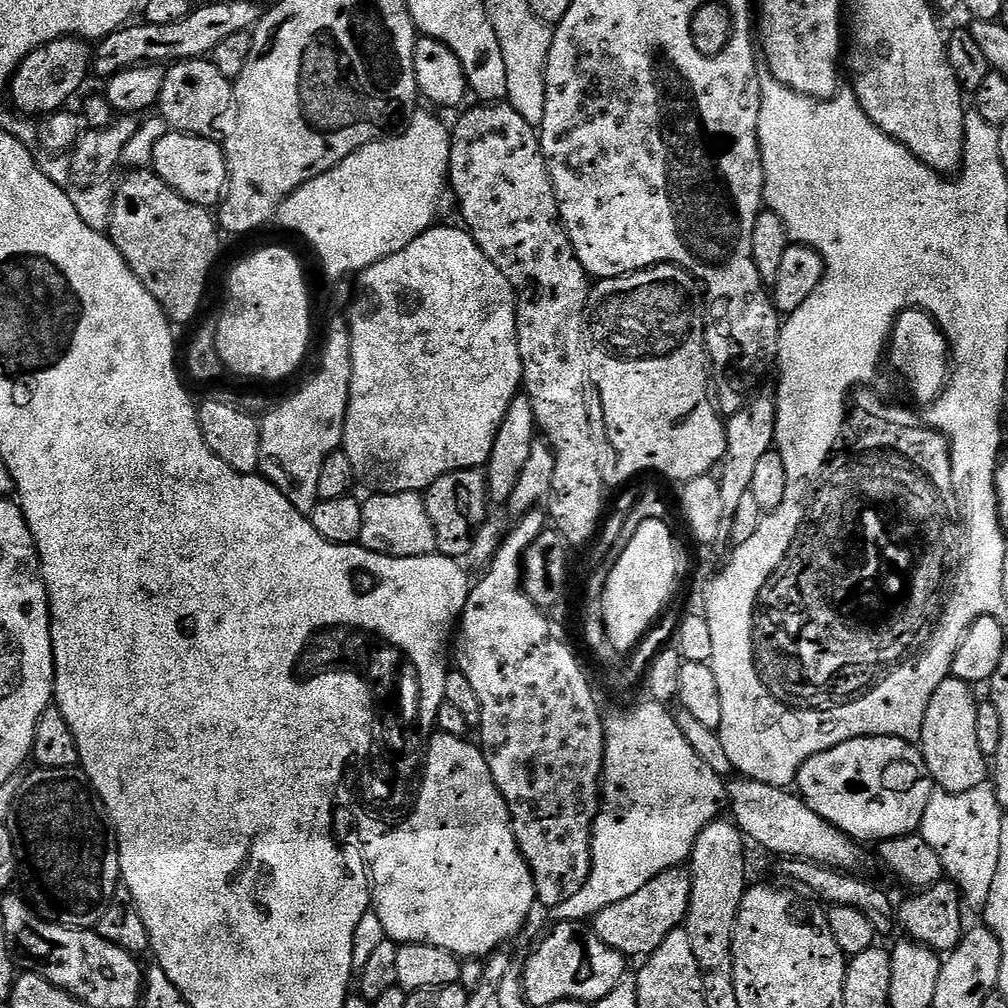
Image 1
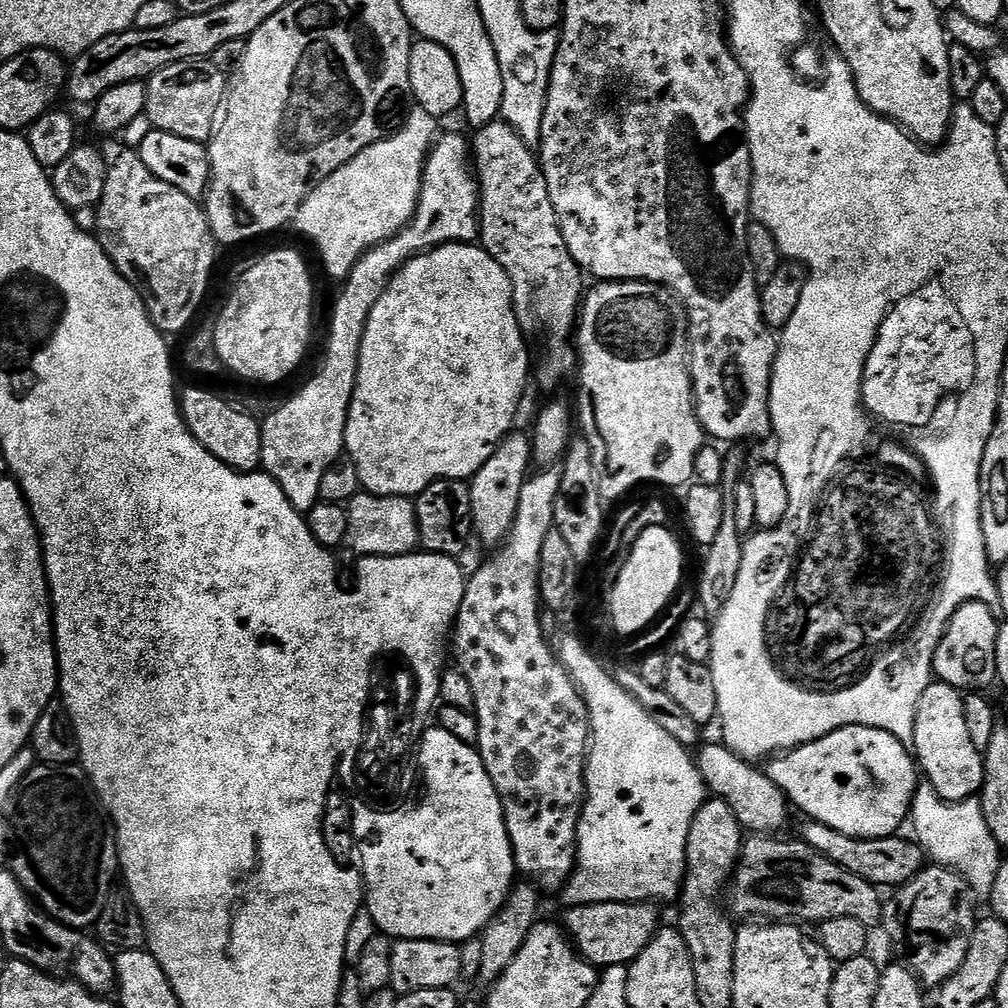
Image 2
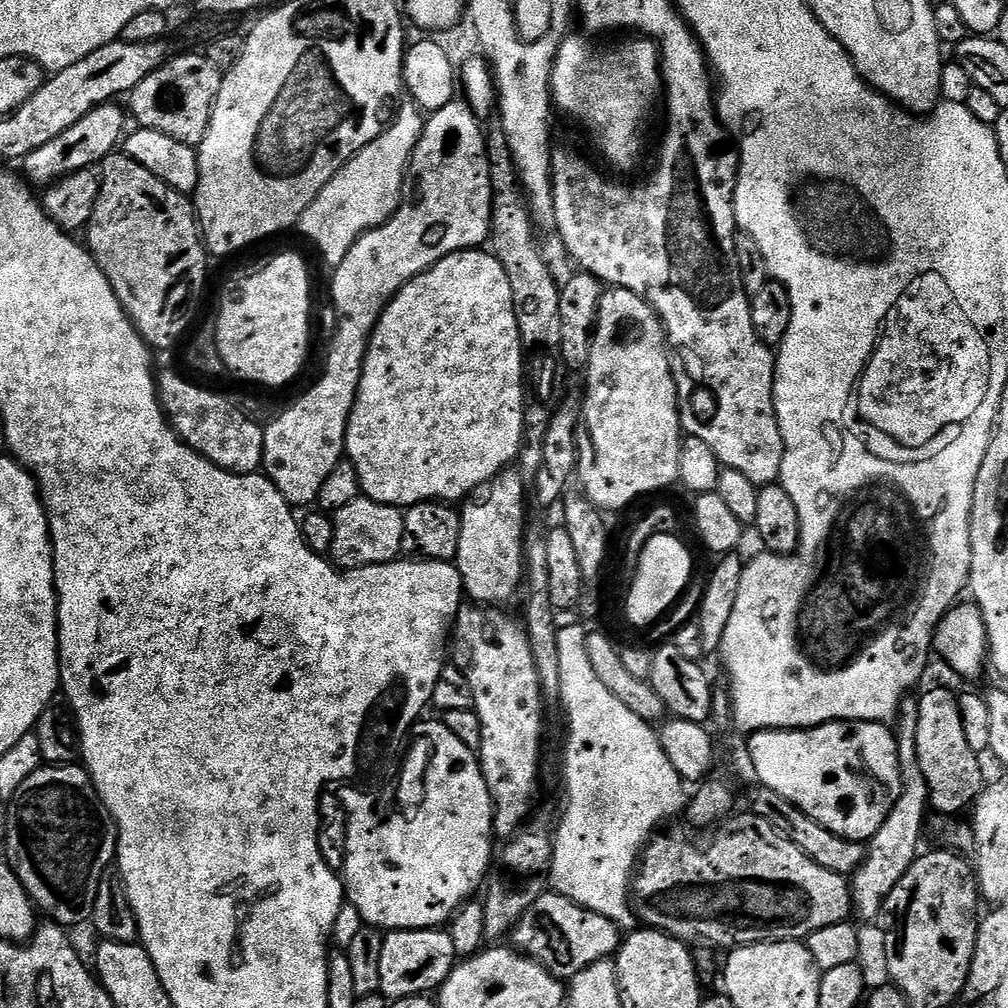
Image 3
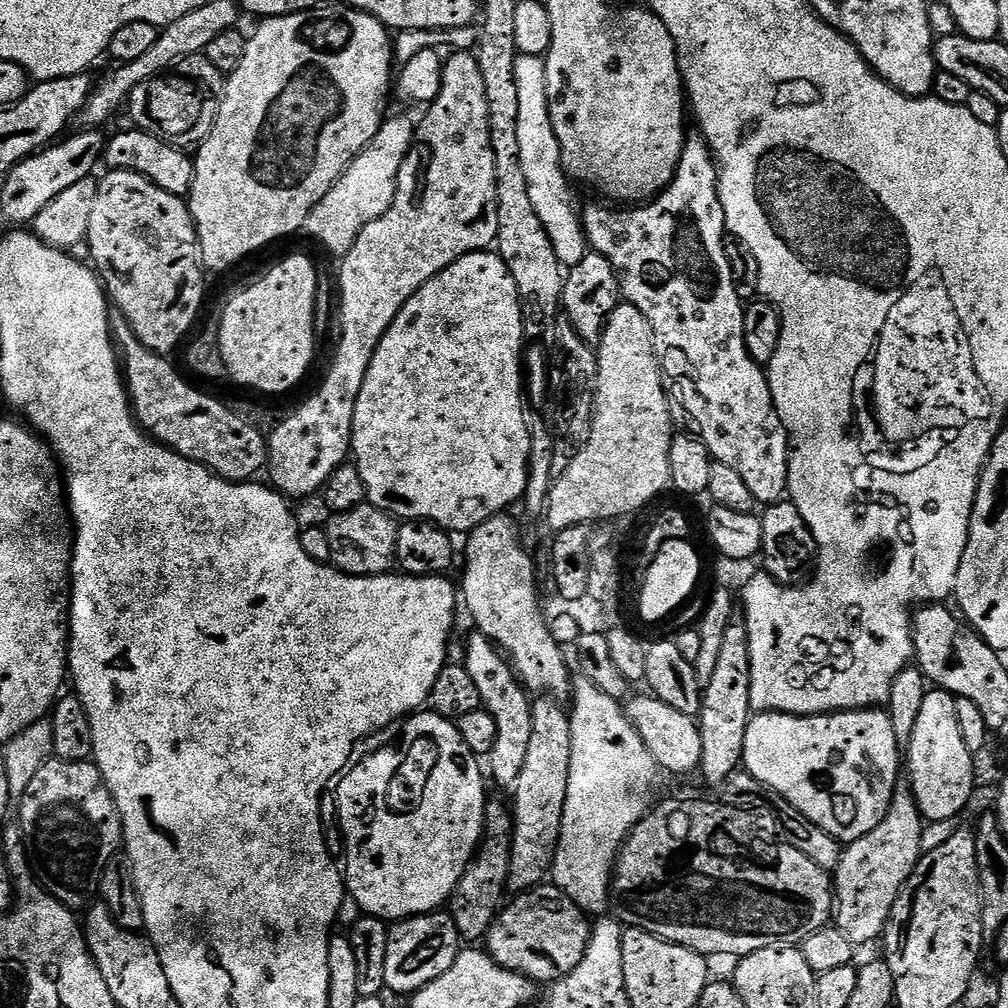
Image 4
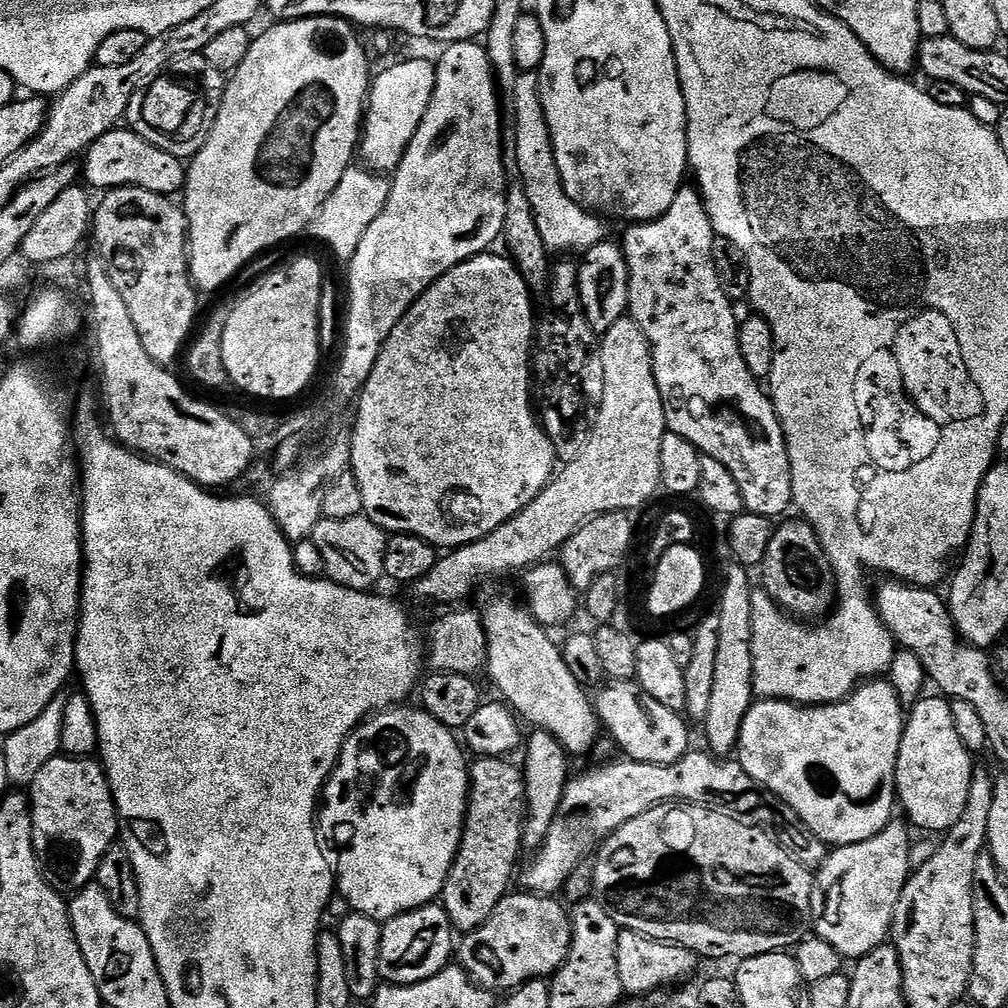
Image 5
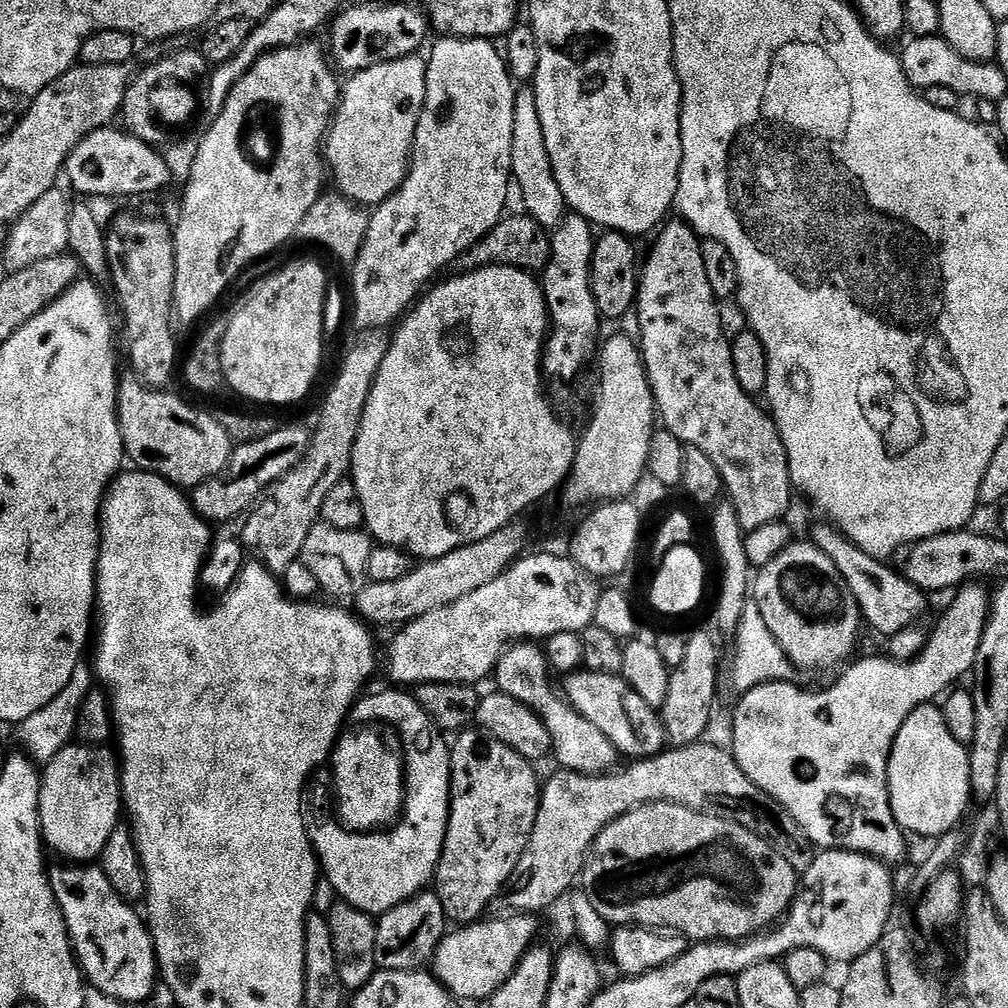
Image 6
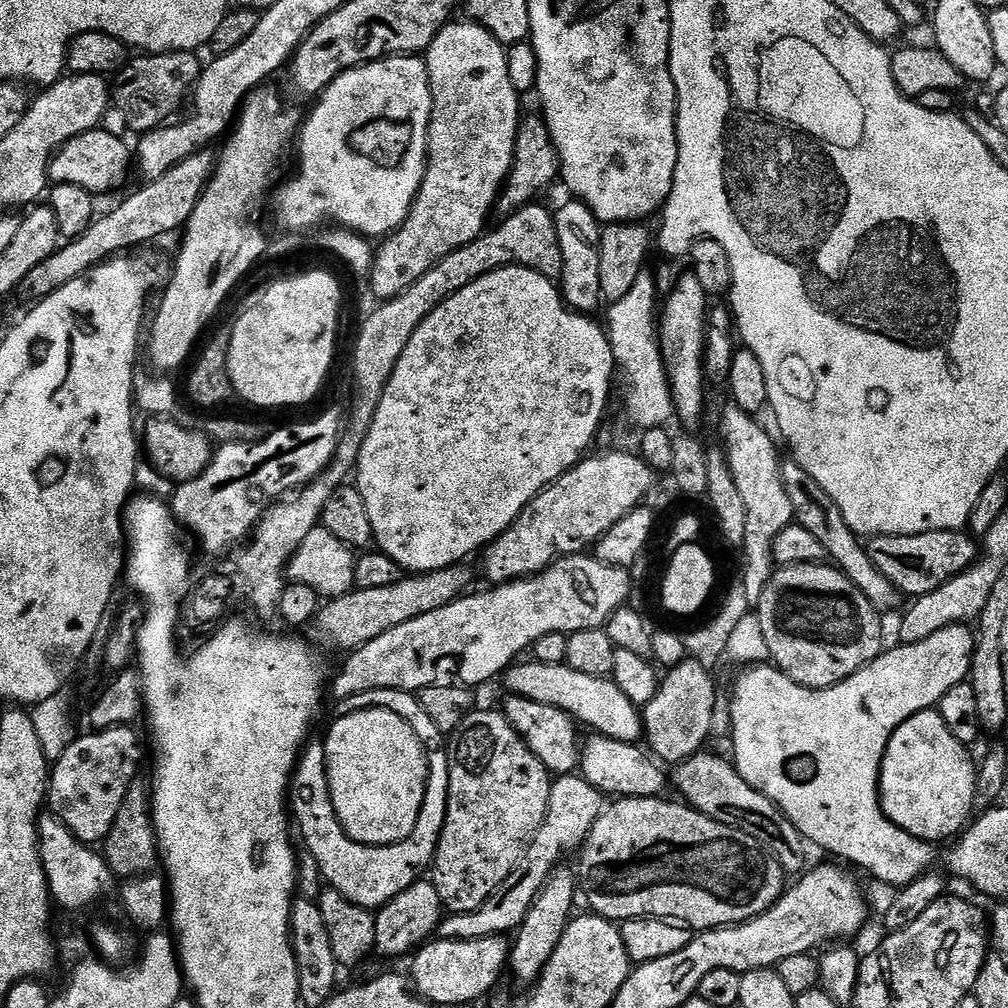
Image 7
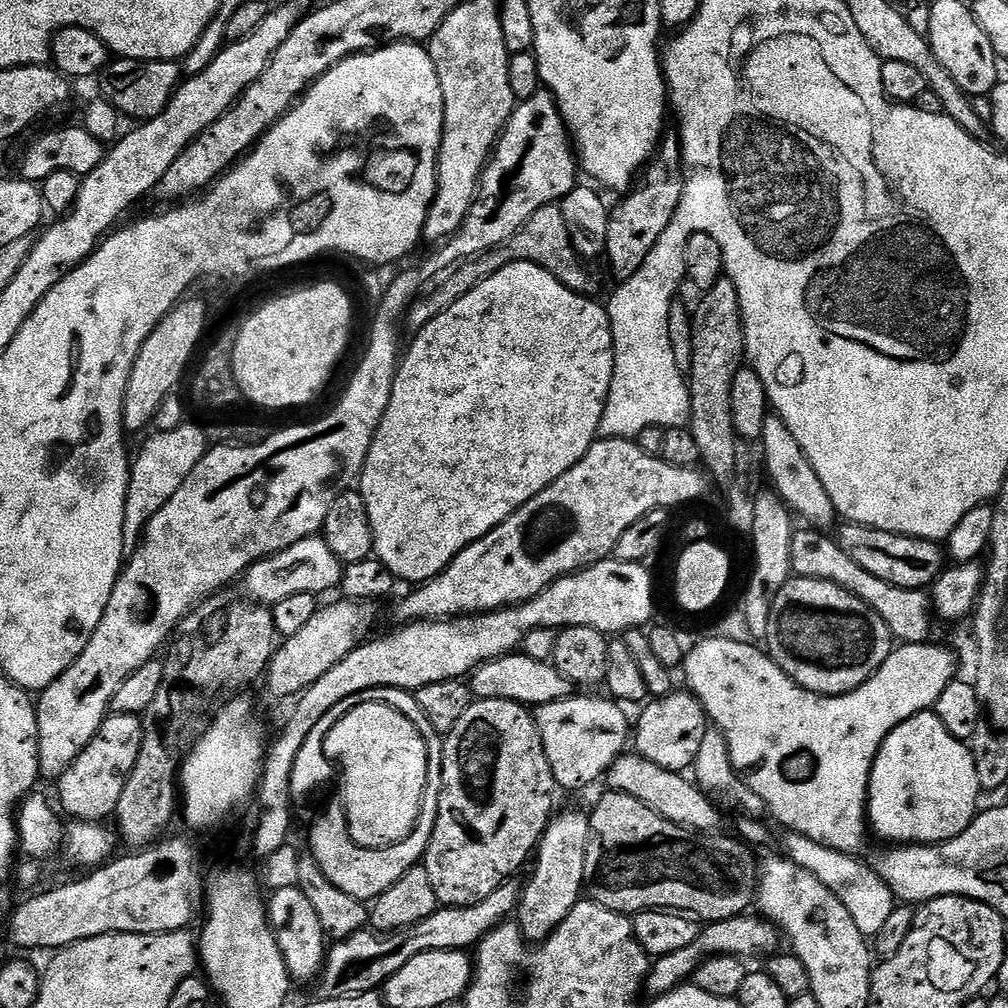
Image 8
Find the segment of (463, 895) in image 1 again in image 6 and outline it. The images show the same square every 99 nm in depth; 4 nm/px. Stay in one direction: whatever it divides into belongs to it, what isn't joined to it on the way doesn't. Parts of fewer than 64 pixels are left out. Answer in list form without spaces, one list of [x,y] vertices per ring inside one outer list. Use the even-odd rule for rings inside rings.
[[[388,686],[385,692],[372,692],[361,695],[356,702],[356,716],[360,720],[372,720],[381,726],[395,724],[403,730],[404,740],[408,740],[408,756],[412,756],[412,793],[408,795],[408,817],[404,824],[392,832],[392,836],[379,836],[375,832],[367,832],[364,836],[344,836],[344,830],[324,822],[311,829],[312,847],[315,848],[323,875],[329,880],[331,891],[343,903],[354,906],[373,918],[394,910],[411,896],[425,891],[433,883],[436,868],[444,854],[444,843],[448,834],[448,819],[452,810],[452,754],[445,733],[436,727],[430,714],[418,706],[415,695],[411,691],[401,690],[396,686]]]

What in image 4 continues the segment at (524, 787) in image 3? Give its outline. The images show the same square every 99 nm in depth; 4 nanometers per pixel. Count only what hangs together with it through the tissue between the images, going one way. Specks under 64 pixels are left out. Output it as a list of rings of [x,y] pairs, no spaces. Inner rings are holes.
[[[472,634],[468,640],[468,649],[462,657],[464,669],[474,678],[474,686],[478,686],[480,702],[485,712],[494,718],[496,741],[490,753],[492,760],[492,776],[502,787],[511,789],[515,785],[522,764],[526,757],[526,746],[530,738],[532,705],[529,693],[523,684],[516,679],[511,664],[503,652],[479,634]]]

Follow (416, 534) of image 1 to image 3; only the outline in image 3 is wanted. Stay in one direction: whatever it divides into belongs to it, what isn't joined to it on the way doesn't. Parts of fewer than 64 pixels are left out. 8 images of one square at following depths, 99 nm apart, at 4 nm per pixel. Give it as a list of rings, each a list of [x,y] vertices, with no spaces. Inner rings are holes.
[[[361,494],[354,502],[342,506],[334,514],[334,542],[331,563],[344,570],[362,568],[366,564],[389,564],[405,551],[404,512],[399,508],[374,502]]]

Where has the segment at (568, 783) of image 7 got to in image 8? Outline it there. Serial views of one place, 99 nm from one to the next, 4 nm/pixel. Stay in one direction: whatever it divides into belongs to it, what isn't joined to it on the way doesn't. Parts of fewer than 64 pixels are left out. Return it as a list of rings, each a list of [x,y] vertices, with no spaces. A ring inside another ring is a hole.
[[[509,882],[498,886],[490,898],[482,898],[474,906],[458,906],[457,908],[437,907],[430,918],[402,928],[398,932],[378,932],[365,930],[345,940],[337,940],[329,947],[328,959],[324,961],[324,970],[320,973],[318,987],[319,999],[333,1000],[347,996],[361,996],[367,992],[383,989],[384,983],[410,958],[418,958],[418,954],[426,954],[430,950],[472,950],[481,940],[487,938],[498,925],[505,923],[508,916],[517,911],[520,903],[521,889]]]

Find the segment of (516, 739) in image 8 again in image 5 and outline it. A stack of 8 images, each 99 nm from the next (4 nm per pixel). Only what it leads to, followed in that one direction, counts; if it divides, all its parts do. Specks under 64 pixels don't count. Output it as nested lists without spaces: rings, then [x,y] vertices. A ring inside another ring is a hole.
[[[485,756],[477,759],[470,768],[464,833],[442,893],[442,906],[453,929],[460,934],[473,932],[494,914],[494,906],[509,895],[518,872],[516,863],[522,855],[521,828],[526,815],[522,795],[524,773],[508,762],[498,756]]]

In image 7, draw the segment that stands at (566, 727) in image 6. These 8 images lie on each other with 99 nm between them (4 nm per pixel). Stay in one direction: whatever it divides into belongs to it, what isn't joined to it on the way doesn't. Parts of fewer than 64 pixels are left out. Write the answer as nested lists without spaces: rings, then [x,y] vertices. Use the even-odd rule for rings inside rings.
[[[592,734],[589,737],[589,740],[587,737],[583,741],[580,749],[578,772],[586,782],[590,782],[590,786],[594,786],[608,798],[626,796],[655,796],[660,798],[665,795],[664,787],[666,789],[669,787],[669,777],[666,772],[663,772],[665,769],[639,743],[627,744],[621,740],[599,734]]]

